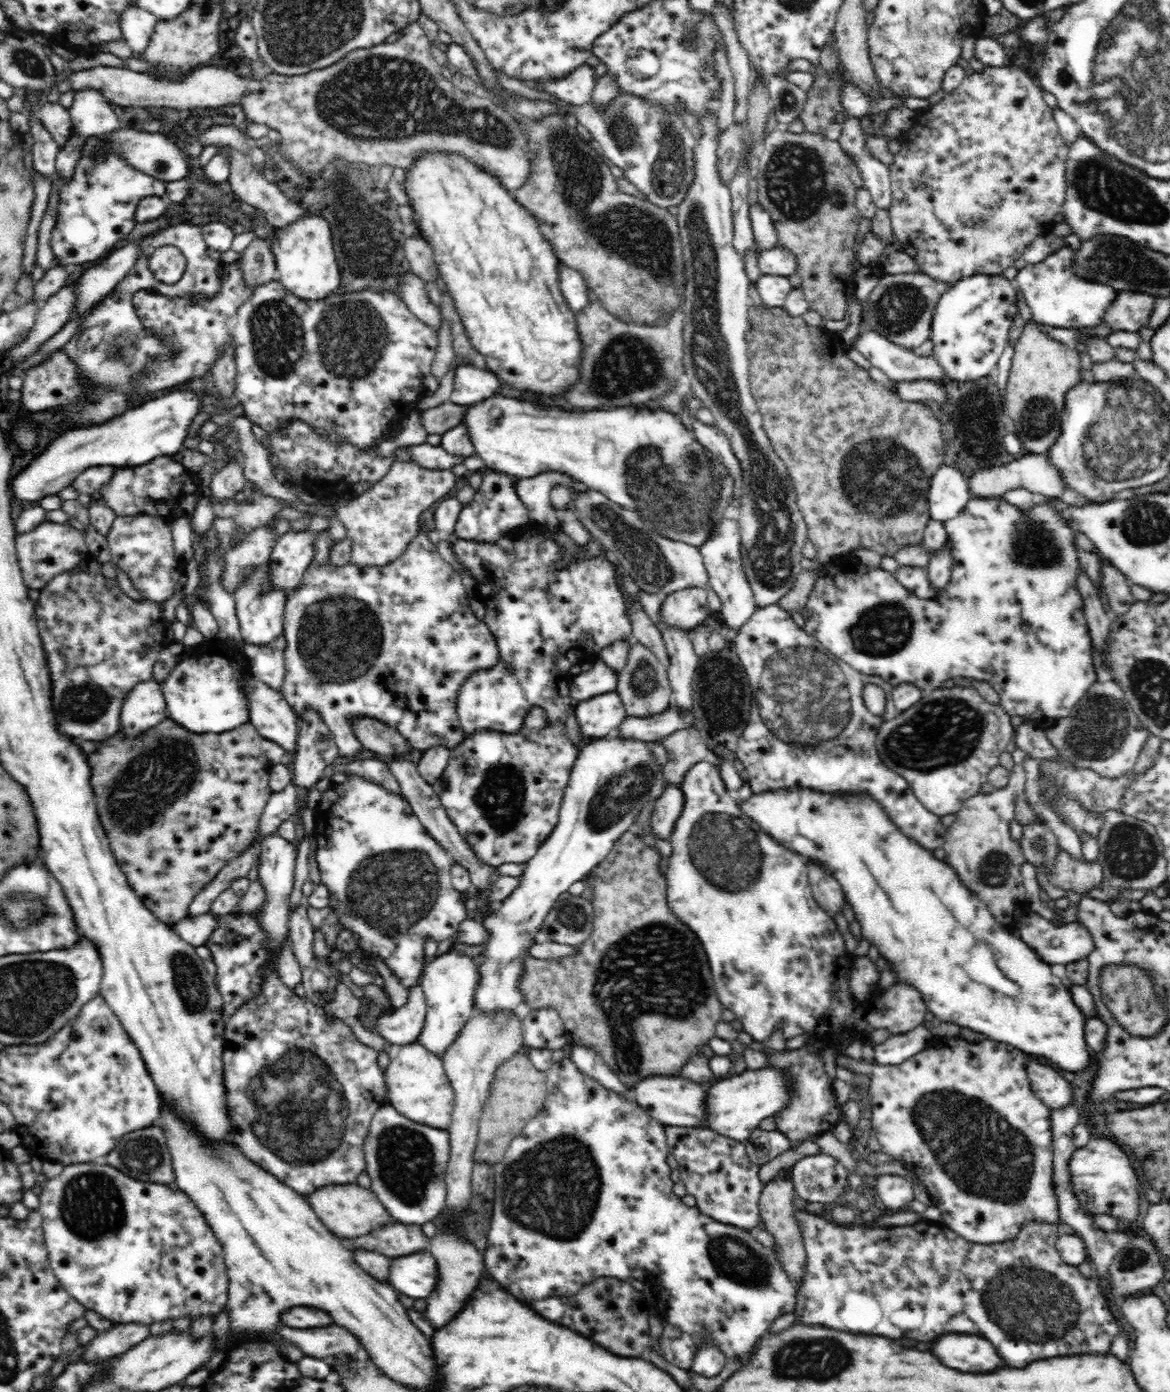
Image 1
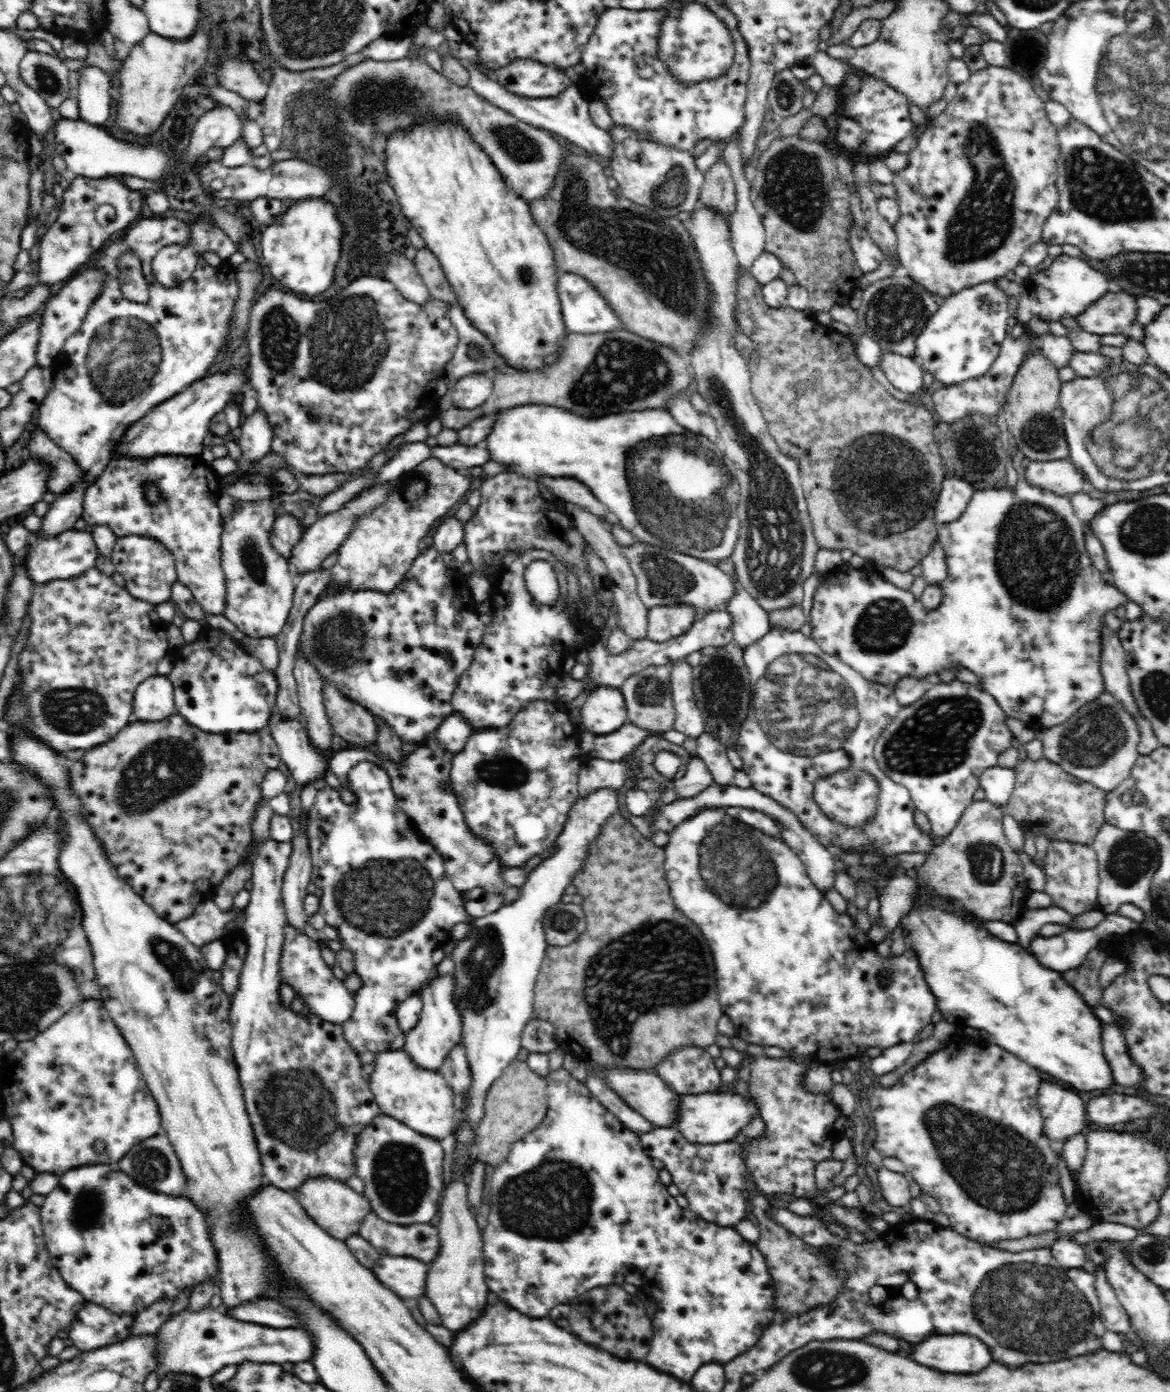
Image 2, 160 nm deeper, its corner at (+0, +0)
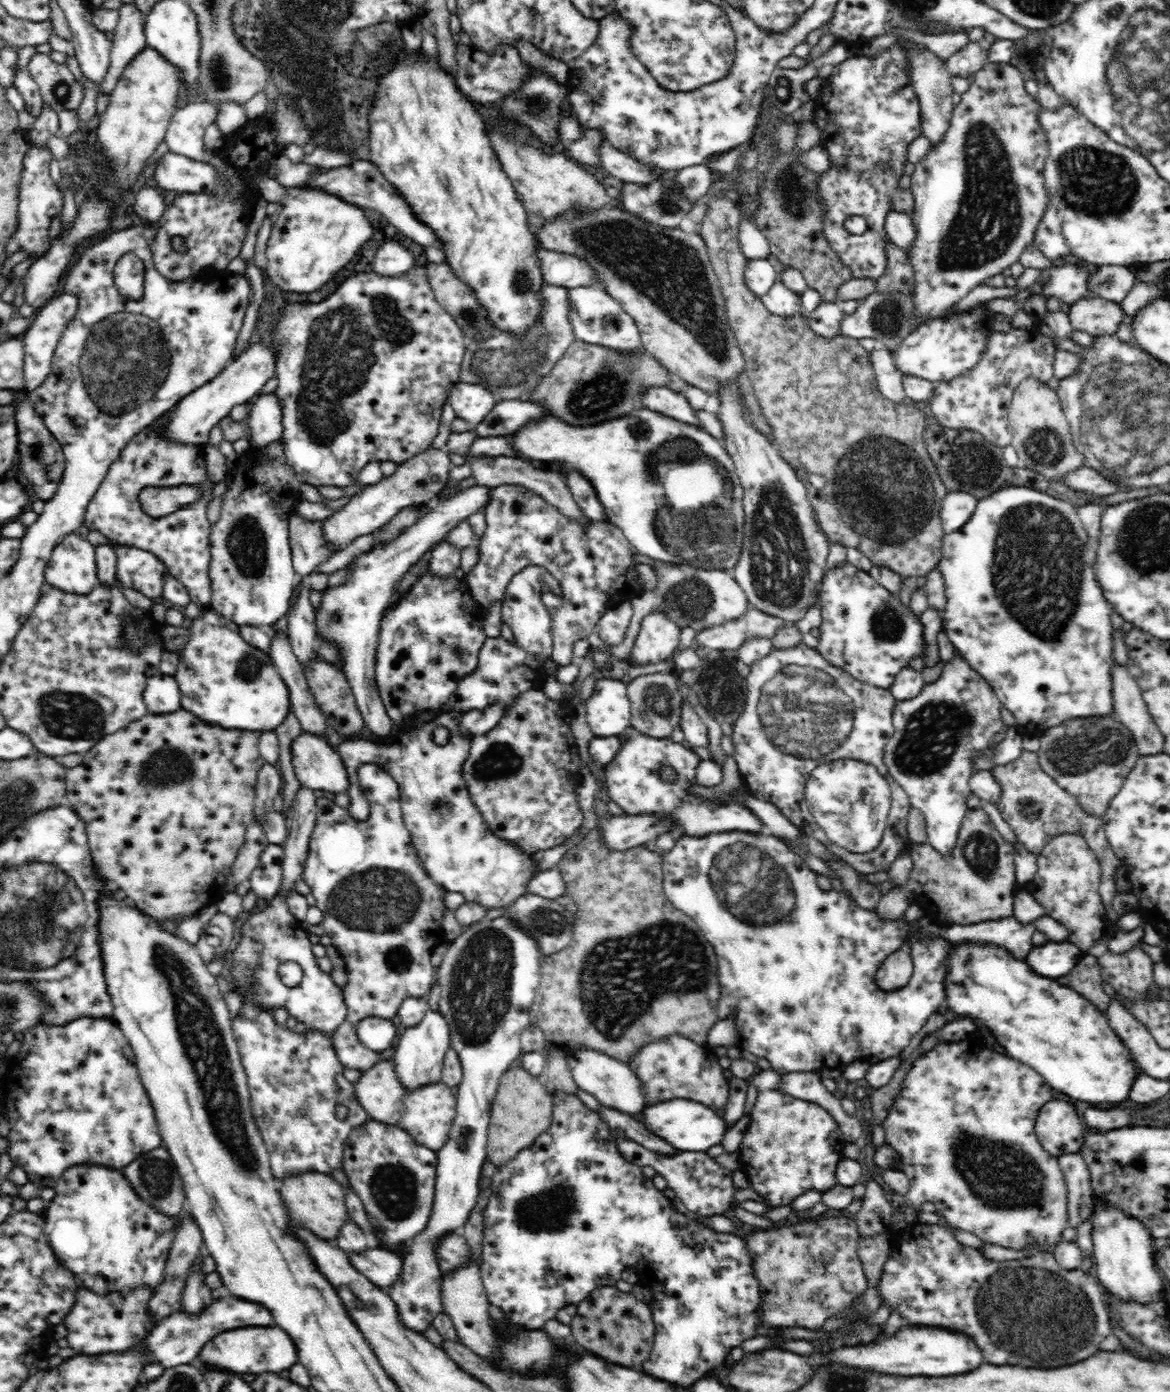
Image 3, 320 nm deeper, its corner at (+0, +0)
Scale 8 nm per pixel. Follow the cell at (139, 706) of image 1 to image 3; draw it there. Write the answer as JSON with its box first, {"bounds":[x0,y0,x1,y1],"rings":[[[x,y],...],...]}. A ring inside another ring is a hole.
{"bounds":[142,673,181,715],"rings":[[[160,673],[150,677],[142,697],[149,714],[162,715],[181,709],[180,687],[172,675]]]}

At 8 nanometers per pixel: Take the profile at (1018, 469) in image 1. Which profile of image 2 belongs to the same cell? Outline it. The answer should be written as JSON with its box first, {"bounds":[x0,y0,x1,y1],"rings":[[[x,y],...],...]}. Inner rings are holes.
{"bounds":[1024,459,1088,496],"rings":[[[1068,459],[1049,462],[1030,461],[1024,468],[1025,484],[1039,486],[1056,495],[1070,496],[1088,488],[1088,482]]]}

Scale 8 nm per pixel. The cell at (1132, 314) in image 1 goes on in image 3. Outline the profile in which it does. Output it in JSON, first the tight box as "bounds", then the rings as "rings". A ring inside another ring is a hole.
{"bounds":[1067,296,1124,337],"rings":[[[1099,296],[1071,304],[1067,314],[1075,330],[1093,337],[1116,334],[1124,315],[1118,301],[1104,300]]]}

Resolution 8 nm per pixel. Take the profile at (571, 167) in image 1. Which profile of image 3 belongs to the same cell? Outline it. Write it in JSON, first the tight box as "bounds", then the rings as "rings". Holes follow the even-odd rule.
{"bounds":[540,208,745,396],"rings":[[[616,208],[568,209],[558,220],[546,224],[540,234],[541,246],[554,252],[578,256],[592,266],[591,272],[604,290],[636,324],[643,349],[656,358],[688,385],[698,387],[713,396],[716,382],[722,378],[739,377],[745,361],[732,333],[725,311],[725,300],[707,253],[703,237],[676,228],[652,224],[636,213]]]}

